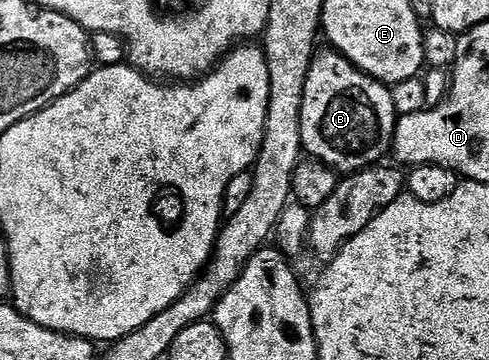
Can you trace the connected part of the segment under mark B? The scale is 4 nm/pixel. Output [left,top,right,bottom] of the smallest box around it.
[301,48,397,175]

